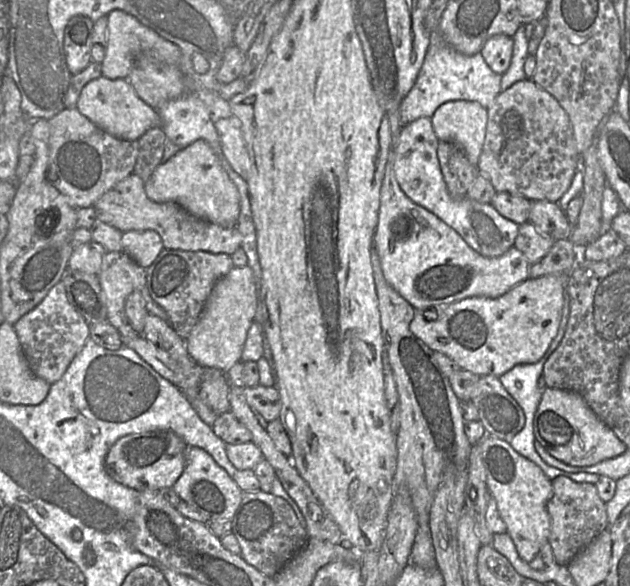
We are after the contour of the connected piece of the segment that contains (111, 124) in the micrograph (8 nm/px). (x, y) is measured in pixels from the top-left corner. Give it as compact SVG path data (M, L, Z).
M100 76L90 81L81 91L76 107L94 125L119 139L138 140L149 129L161 127L158 110L145 103L126 79Z

